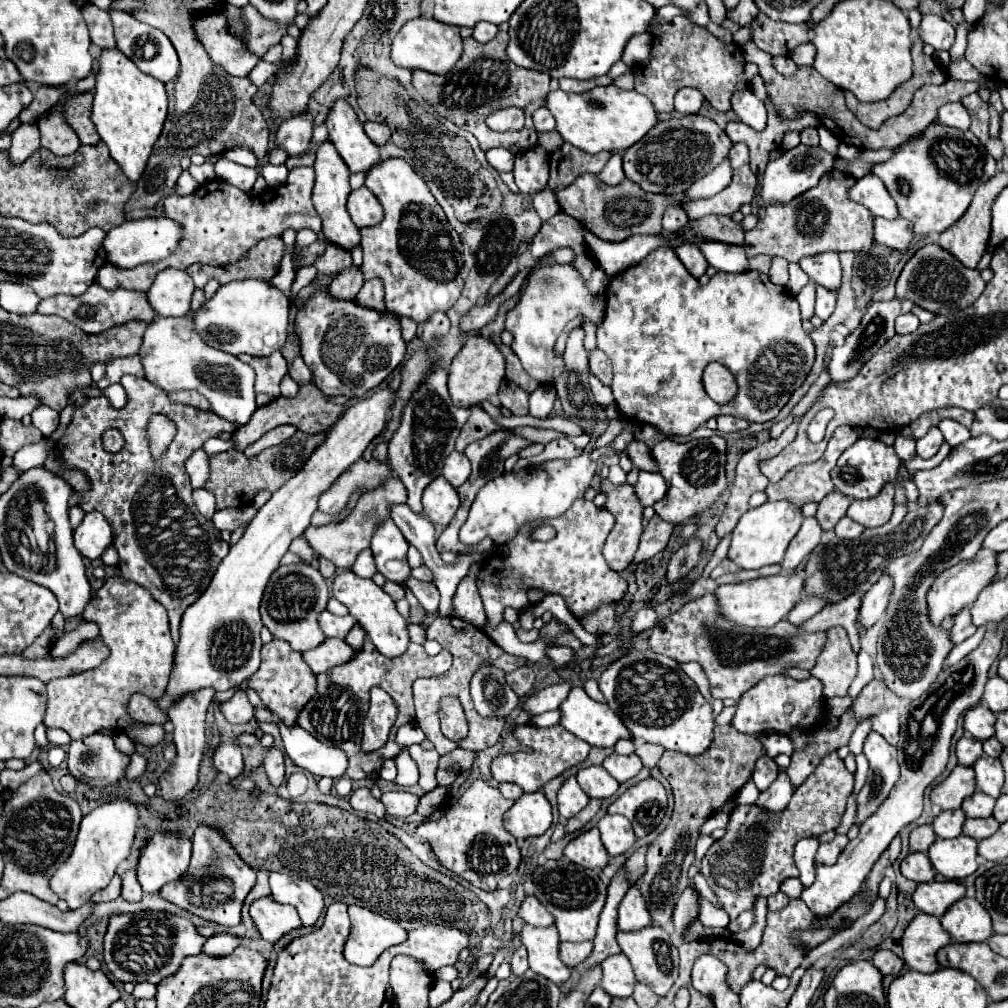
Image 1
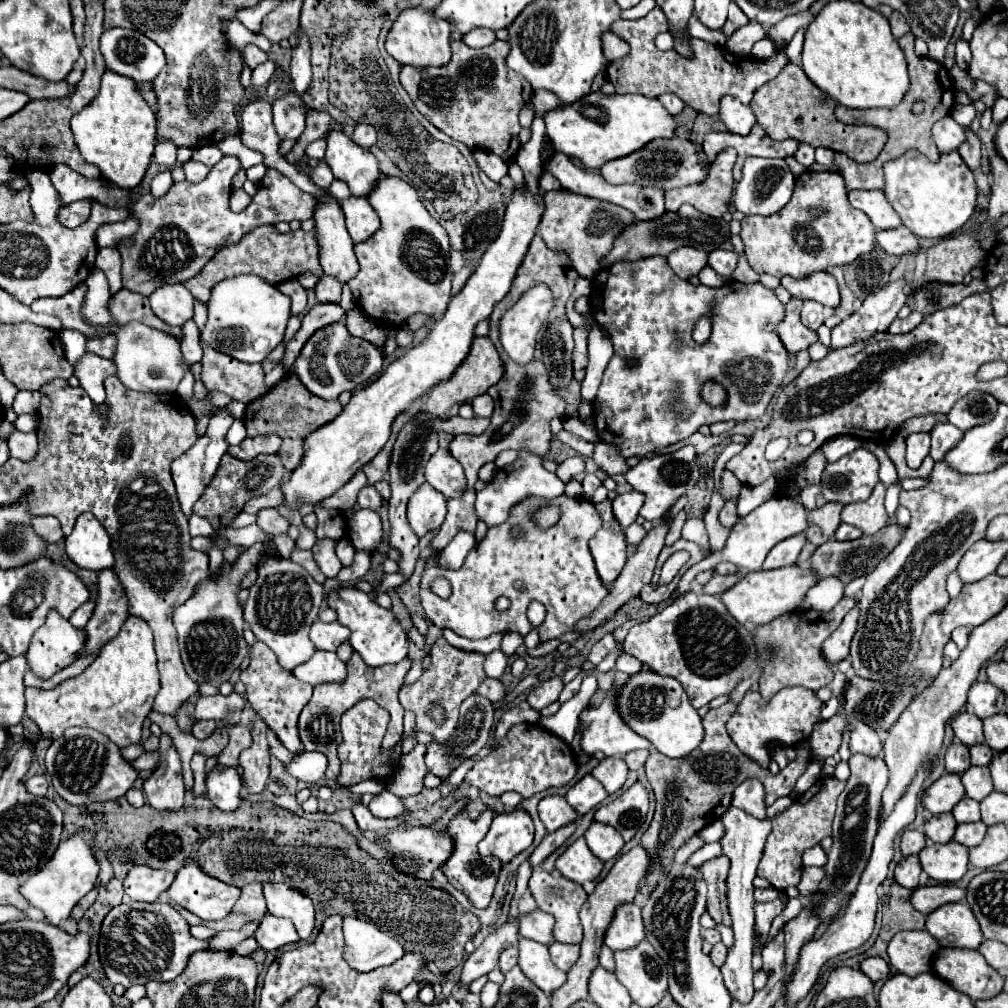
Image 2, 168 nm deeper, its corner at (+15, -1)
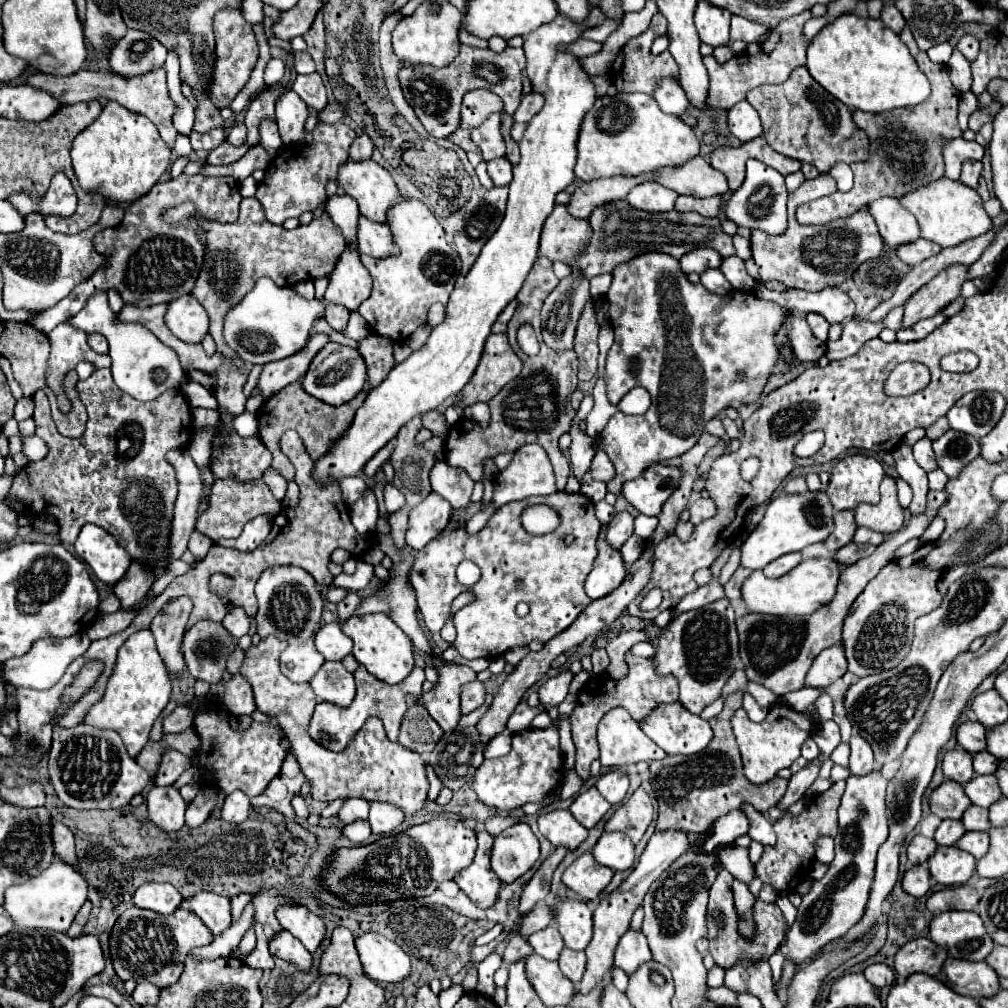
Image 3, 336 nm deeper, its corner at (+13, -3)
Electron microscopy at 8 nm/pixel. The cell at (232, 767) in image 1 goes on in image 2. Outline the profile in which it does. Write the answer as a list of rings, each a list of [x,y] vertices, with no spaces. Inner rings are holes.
[[[214,765],[206,775],[206,795],[222,811],[234,811],[240,805],[240,775],[236,767]]]

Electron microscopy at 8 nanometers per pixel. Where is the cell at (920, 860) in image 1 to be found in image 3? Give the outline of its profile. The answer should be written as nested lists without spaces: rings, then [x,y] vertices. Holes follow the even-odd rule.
[[[926,865],[910,867],[902,877],[902,887],[912,897],[924,897],[930,889],[930,871]]]

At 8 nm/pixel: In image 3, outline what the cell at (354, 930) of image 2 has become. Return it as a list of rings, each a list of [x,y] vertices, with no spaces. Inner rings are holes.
[[[364,933],[356,939],[364,971],[378,983],[400,983],[410,975],[410,957],[394,941],[380,933]]]

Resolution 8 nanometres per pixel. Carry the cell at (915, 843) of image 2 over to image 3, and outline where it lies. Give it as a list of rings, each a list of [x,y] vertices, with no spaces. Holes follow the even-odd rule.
[[[916,835],[908,845],[908,861],[912,865],[922,865],[928,861],[928,857],[938,849],[934,839],[926,839],[922,835]]]

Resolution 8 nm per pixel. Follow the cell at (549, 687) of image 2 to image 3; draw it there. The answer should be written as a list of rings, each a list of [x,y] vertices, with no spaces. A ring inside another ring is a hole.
[[[562,671],[556,677],[550,677],[544,685],[540,685],[540,689],[538,689],[540,703],[546,707],[560,705],[568,695],[568,687],[570,687],[572,677],[574,677],[572,671]]]

